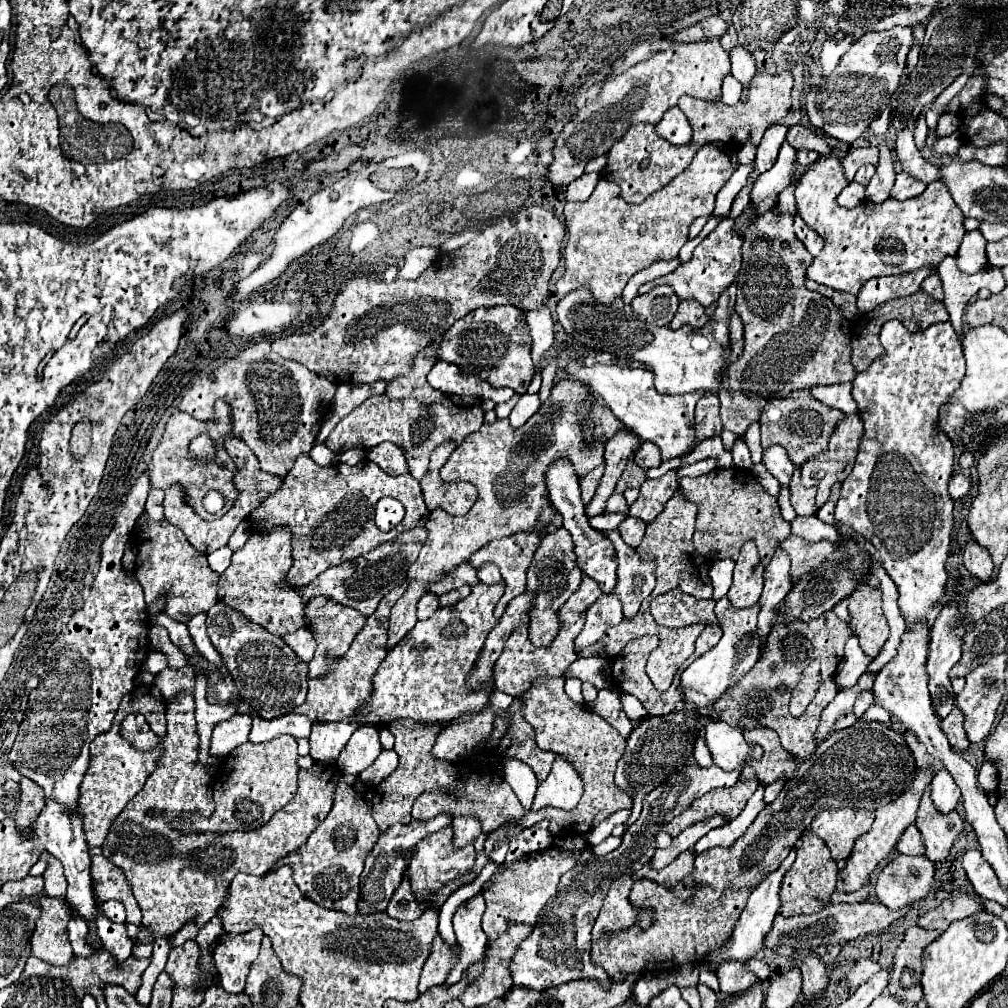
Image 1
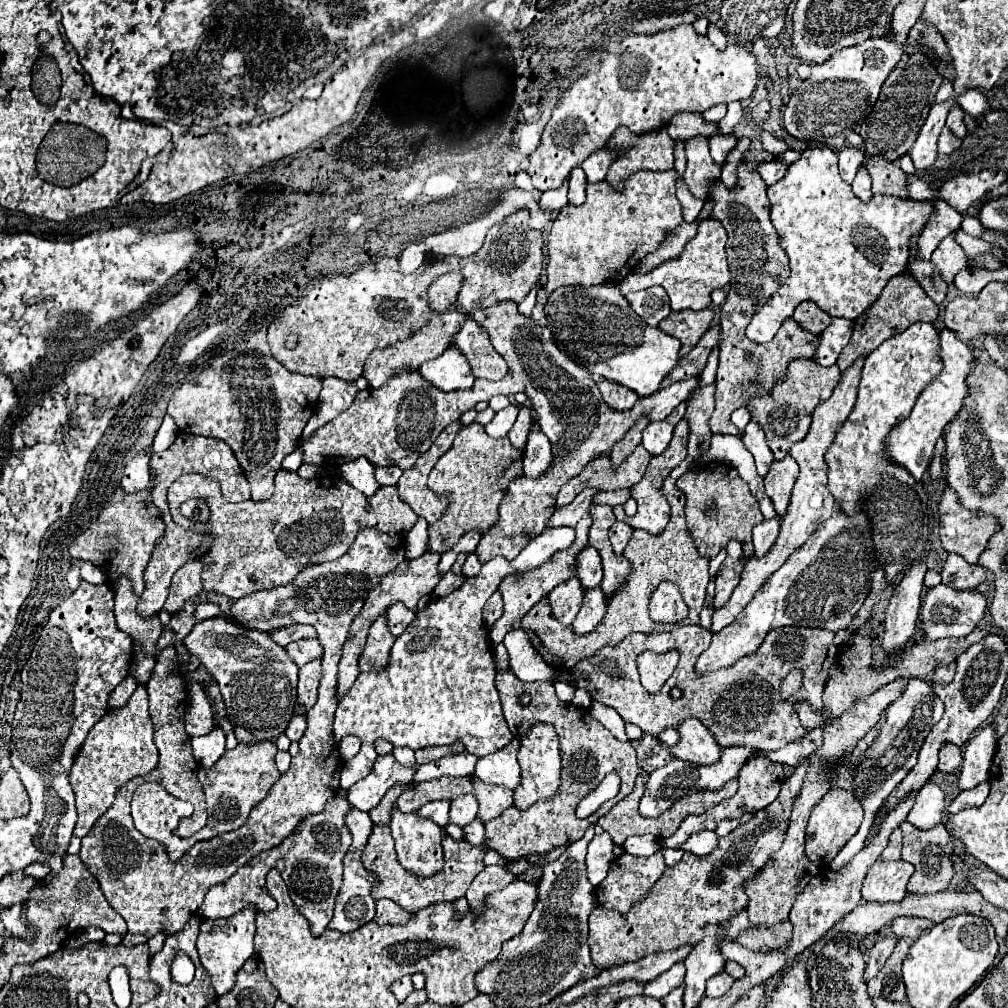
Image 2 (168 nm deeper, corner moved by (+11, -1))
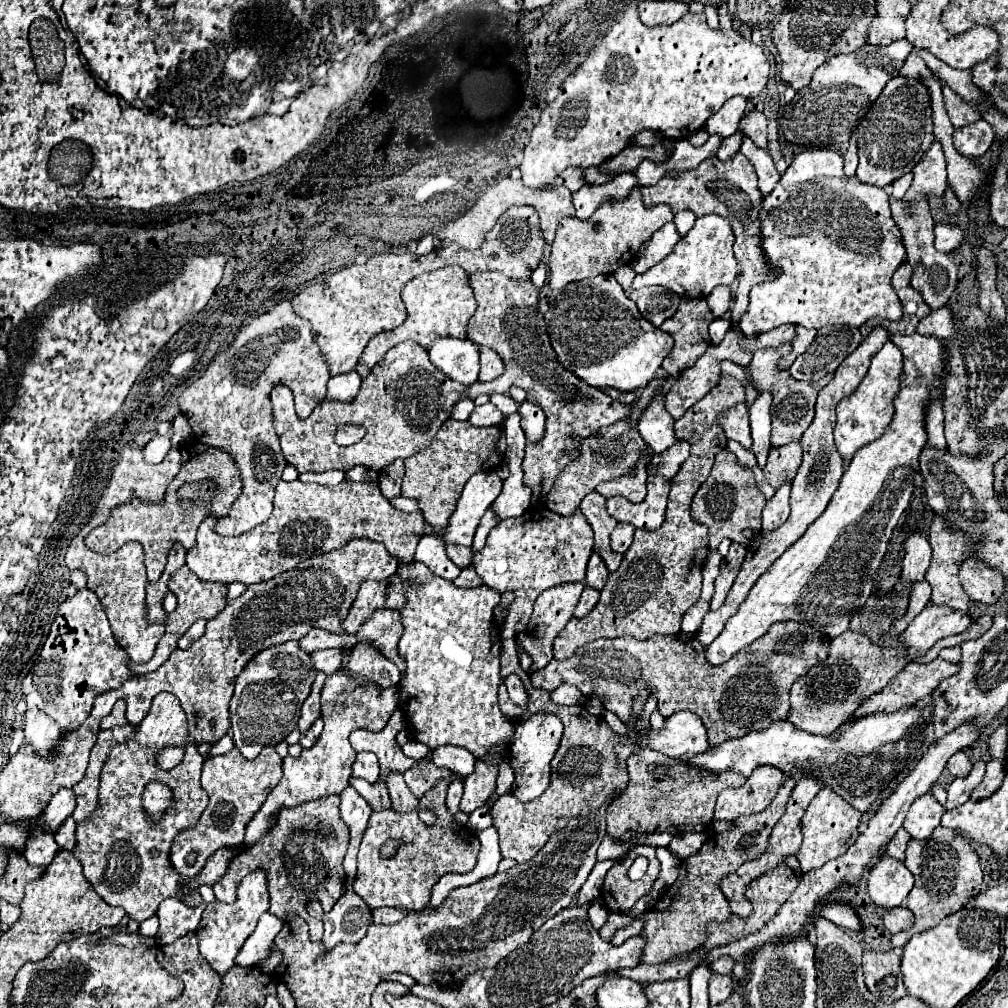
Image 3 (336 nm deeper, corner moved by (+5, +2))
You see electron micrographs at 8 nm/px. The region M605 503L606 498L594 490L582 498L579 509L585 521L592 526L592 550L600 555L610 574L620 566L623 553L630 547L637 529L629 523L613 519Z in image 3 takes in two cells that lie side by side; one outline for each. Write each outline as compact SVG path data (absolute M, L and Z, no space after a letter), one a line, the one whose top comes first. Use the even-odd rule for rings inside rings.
M594 490L582 498L579 509L585 521L588 521L589 526L592 526L594 541L592 550L600 555L610 574L620 566L623 554L616 553L610 548L610 535L619 522L608 514L605 503L606 498Z
M619 522L610 535L610 548L616 553L625 553L630 547L635 535L635 527L629 523Z

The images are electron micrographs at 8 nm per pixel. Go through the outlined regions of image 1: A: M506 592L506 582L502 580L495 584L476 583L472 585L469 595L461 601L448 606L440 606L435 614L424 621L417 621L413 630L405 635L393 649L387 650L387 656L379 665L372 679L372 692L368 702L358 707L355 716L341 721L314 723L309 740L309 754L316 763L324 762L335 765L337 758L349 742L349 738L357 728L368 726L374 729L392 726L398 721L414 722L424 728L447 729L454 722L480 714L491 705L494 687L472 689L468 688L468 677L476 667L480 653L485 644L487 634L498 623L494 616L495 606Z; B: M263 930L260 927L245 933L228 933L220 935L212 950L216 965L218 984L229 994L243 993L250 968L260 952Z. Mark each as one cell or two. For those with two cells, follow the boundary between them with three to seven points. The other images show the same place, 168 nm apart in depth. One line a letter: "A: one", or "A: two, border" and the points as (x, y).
A: one
B: one

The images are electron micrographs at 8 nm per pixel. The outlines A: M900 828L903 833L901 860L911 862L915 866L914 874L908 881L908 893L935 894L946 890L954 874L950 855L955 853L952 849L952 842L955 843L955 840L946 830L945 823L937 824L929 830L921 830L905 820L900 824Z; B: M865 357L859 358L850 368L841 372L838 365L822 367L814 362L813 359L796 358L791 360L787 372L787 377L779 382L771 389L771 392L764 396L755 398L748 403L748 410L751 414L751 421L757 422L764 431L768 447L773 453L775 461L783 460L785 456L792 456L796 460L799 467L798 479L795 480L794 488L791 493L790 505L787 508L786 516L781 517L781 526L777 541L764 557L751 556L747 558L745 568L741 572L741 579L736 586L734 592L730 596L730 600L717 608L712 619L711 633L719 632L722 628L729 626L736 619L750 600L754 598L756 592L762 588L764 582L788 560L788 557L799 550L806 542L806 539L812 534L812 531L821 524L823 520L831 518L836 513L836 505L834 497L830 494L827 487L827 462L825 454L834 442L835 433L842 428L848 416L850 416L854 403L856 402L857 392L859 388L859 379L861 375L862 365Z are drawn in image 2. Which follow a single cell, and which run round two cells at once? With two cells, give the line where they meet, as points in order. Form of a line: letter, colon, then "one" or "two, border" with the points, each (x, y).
A: one
B: two, border (841, 372), (831, 394), (811, 413), (810, 424), (806, 434), (788, 450), (789, 455)

